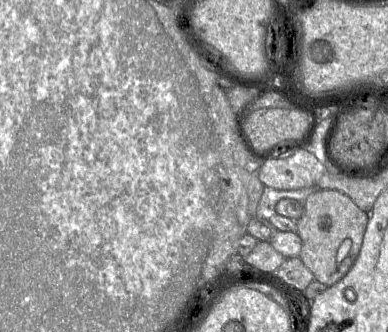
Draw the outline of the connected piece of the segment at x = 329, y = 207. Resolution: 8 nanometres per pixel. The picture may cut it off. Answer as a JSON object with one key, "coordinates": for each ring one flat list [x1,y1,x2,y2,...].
{"coordinates":[[318,190,305,200,304,212,296,221,296,233,302,241,299,258,313,273,316,281,332,286,348,273,359,255,368,220,368,213,362,211,347,195,337,190]]}

